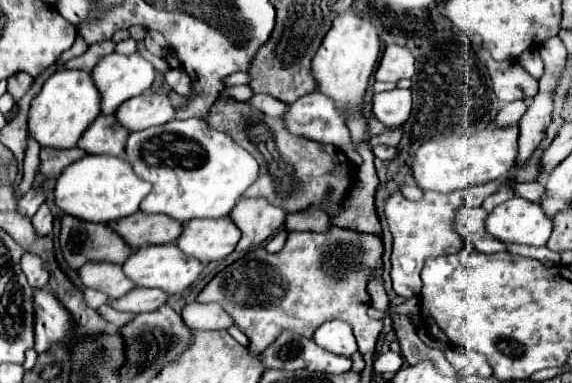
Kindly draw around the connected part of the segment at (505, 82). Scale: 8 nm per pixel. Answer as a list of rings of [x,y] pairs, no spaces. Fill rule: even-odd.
[[[487,61],[493,91],[501,103],[527,99],[537,95],[537,79],[531,77],[517,61]]]

